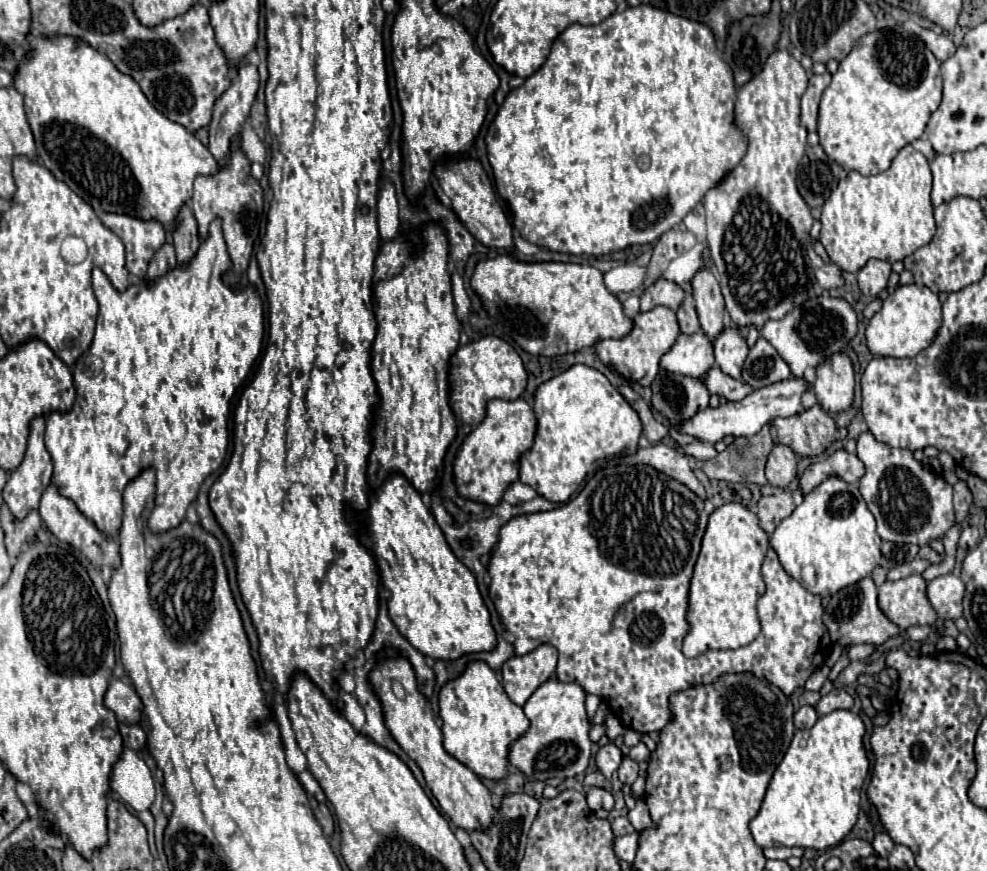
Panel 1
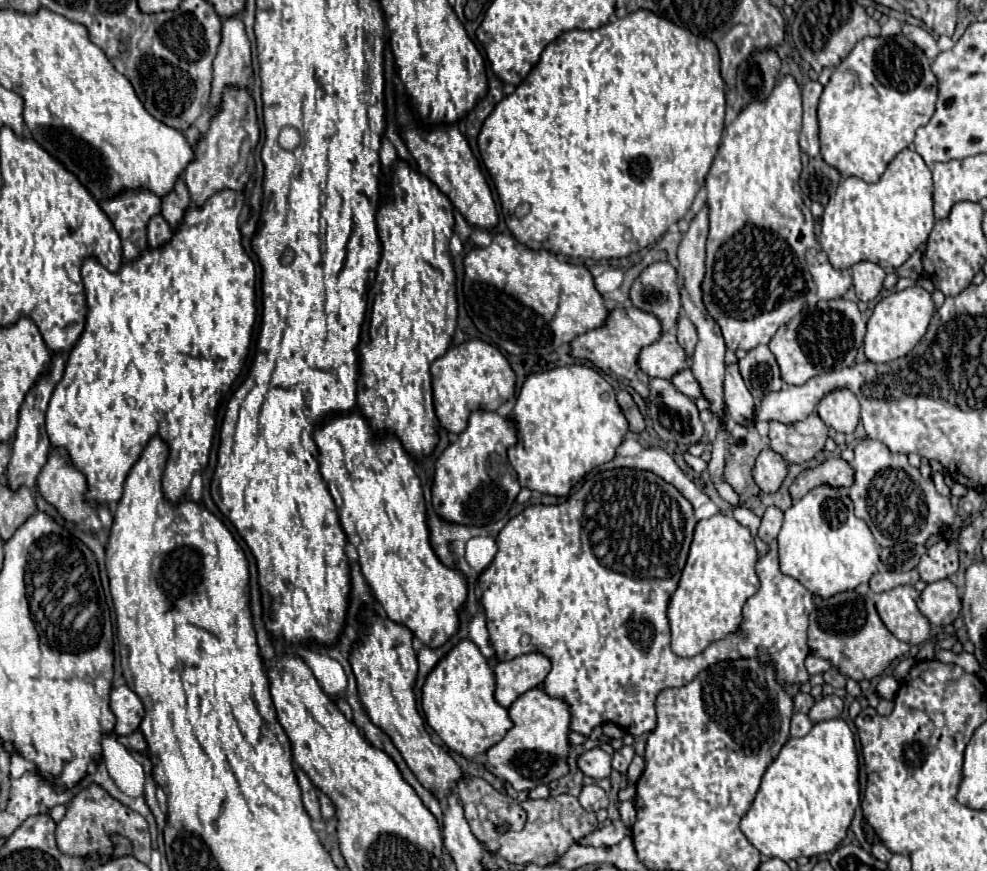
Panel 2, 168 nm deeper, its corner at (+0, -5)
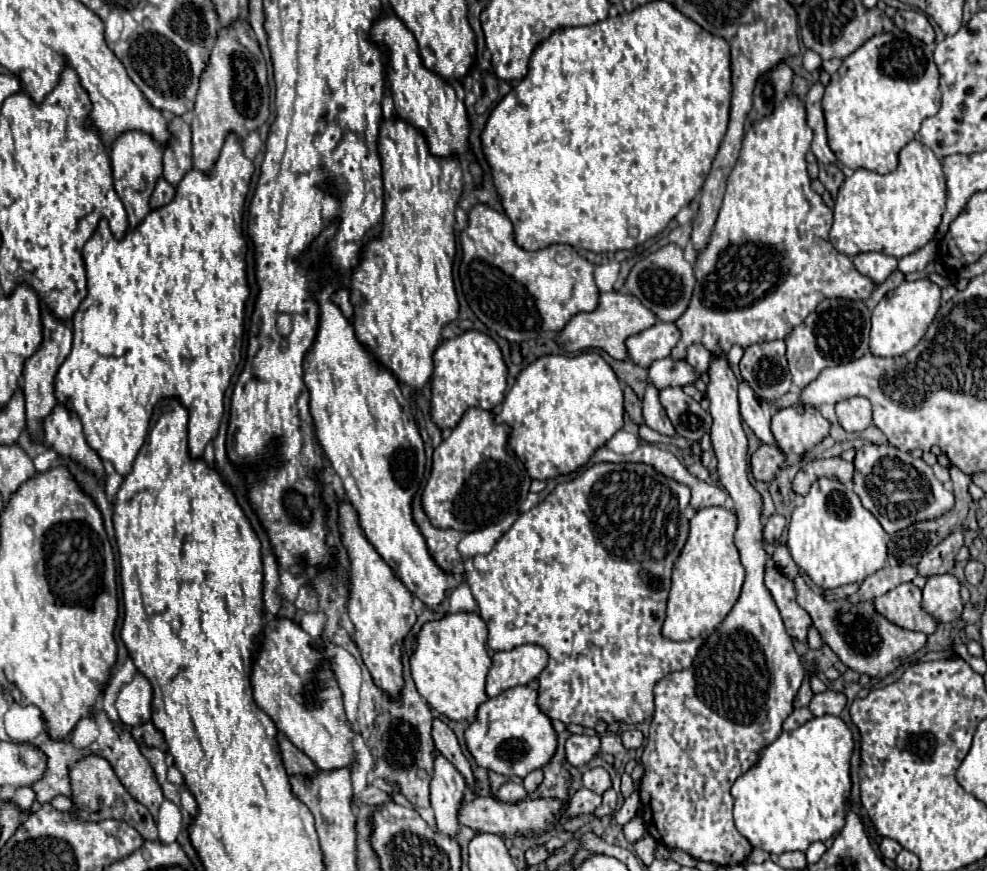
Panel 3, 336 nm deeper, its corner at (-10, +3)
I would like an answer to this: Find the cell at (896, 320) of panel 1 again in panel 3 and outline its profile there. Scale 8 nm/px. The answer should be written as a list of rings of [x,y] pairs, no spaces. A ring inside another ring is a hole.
[[[904,280],[896,290],[890,290],[872,310],[870,352],[874,356],[900,356],[912,350],[926,334],[940,308],[940,288],[930,280]]]

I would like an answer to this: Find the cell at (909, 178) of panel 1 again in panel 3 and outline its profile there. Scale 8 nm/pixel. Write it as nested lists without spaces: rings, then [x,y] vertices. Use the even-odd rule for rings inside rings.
[[[918,140],[900,150],[900,164],[890,174],[856,170],[840,186],[834,204],[830,242],[846,256],[860,252],[882,252],[904,258],[926,246],[936,234],[946,208],[946,180],[940,160]]]

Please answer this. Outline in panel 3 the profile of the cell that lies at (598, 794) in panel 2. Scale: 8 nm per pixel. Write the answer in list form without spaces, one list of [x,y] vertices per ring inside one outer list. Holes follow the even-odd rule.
[[[590,768],[590,770],[586,770],[582,774],[582,784],[588,790],[596,792],[596,794],[604,794],[604,790],[608,790],[612,786],[610,776],[608,776],[608,772],[604,768]]]

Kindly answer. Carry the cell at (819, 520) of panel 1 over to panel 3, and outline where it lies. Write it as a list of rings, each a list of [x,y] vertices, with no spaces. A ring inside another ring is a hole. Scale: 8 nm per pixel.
[[[820,478],[812,484],[804,502],[792,512],[788,526],[788,550],[798,568],[820,588],[838,588],[862,582],[886,566],[888,534],[862,506],[850,486]]]

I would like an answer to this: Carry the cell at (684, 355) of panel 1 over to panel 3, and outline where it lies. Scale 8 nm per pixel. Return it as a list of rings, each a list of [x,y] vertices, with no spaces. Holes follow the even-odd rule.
[[[656,322],[654,326],[642,330],[640,334],[628,336],[624,344],[628,350],[628,358],[638,366],[648,368],[654,360],[666,358],[668,350],[672,350],[672,346],[676,346],[678,340],[680,332],[676,330],[674,324]]]

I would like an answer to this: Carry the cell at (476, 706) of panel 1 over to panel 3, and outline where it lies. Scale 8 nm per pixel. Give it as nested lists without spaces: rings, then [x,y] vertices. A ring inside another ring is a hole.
[[[454,612],[434,622],[426,622],[416,634],[414,650],[410,652],[410,670],[420,696],[440,714],[450,720],[472,722],[476,706],[488,696],[484,694],[490,656],[486,652],[486,622],[478,612]]]

